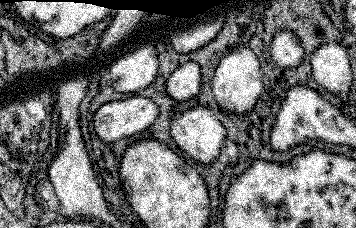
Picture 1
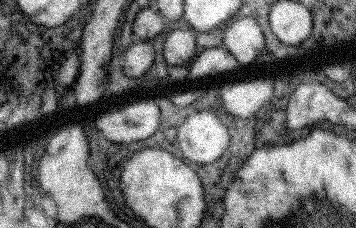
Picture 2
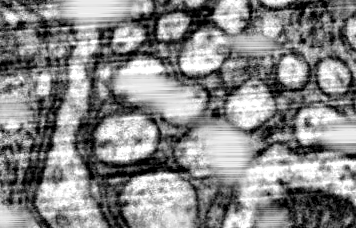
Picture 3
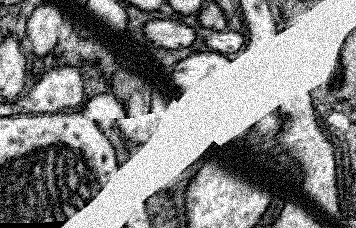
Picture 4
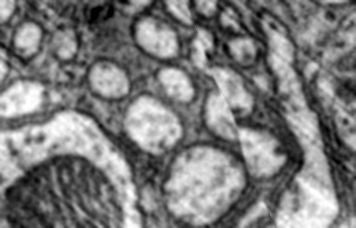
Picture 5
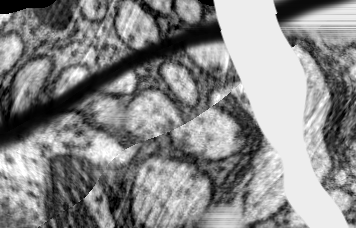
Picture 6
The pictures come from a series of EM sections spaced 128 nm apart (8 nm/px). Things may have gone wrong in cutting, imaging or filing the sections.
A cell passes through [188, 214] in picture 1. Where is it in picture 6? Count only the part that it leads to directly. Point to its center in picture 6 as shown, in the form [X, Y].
[165, 201]

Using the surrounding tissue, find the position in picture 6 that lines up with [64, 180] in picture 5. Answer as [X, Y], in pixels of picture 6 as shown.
[72, 185]

